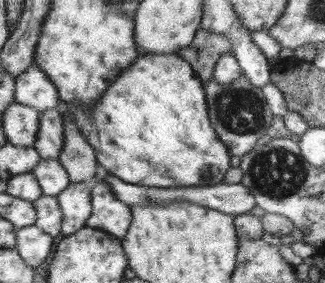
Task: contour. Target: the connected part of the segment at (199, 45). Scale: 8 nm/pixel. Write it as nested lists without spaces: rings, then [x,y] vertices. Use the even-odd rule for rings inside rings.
[[[202,28],[194,37],[193,44],[186,46],[185,49],[180,49],[178,55],[192,64],[194,72],[201,77],[201,81],[205,84],[213,78],[218,59],[222,53],[226,52],[234,54],[232,42],[222,34],[214,34],[214,32]]]

